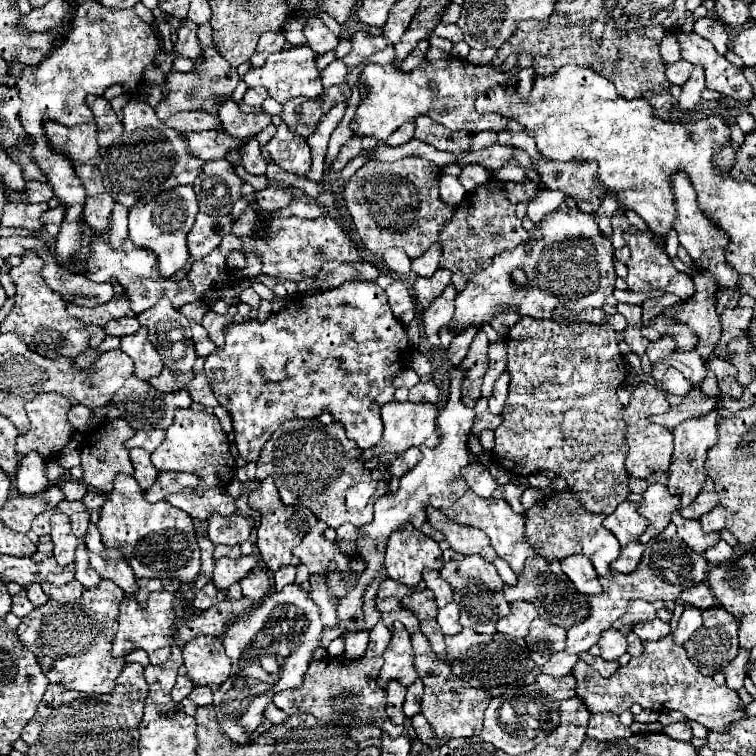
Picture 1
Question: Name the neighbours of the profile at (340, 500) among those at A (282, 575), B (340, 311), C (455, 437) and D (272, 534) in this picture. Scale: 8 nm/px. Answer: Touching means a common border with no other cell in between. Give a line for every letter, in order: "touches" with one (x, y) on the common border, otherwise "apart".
A: apart
B: touches (279, 427)
C: touches (372, 510)
D: touches (285, 503)

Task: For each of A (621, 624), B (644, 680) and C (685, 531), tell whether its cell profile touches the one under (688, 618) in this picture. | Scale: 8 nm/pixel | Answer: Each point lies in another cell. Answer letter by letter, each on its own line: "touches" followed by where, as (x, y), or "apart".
A: apart
B: touches (675, 640)
C: apart

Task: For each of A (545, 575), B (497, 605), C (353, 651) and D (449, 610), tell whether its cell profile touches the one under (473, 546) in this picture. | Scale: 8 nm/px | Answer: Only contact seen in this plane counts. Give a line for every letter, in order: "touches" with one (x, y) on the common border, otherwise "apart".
A: apart
B: touches (481, 557)
C: apart
D: apart

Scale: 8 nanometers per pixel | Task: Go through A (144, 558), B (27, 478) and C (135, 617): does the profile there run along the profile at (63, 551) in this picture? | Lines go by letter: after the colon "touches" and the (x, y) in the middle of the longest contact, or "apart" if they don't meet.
A: apart
B: apart
C: apart

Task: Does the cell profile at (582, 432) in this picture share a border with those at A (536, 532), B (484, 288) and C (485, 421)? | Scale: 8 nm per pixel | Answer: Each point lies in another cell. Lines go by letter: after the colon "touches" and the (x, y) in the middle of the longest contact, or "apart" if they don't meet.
A: touches (582, 504)
B: touches (537, 319)
C: touches (501, 422)

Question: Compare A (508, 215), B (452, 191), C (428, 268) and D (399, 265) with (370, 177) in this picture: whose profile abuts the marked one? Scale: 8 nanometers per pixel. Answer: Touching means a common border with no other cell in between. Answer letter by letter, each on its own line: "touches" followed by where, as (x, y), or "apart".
A: touches (443, 224)
B: touches (439, 194)
C: touches (424, 253)
D: touches (397, 247)

